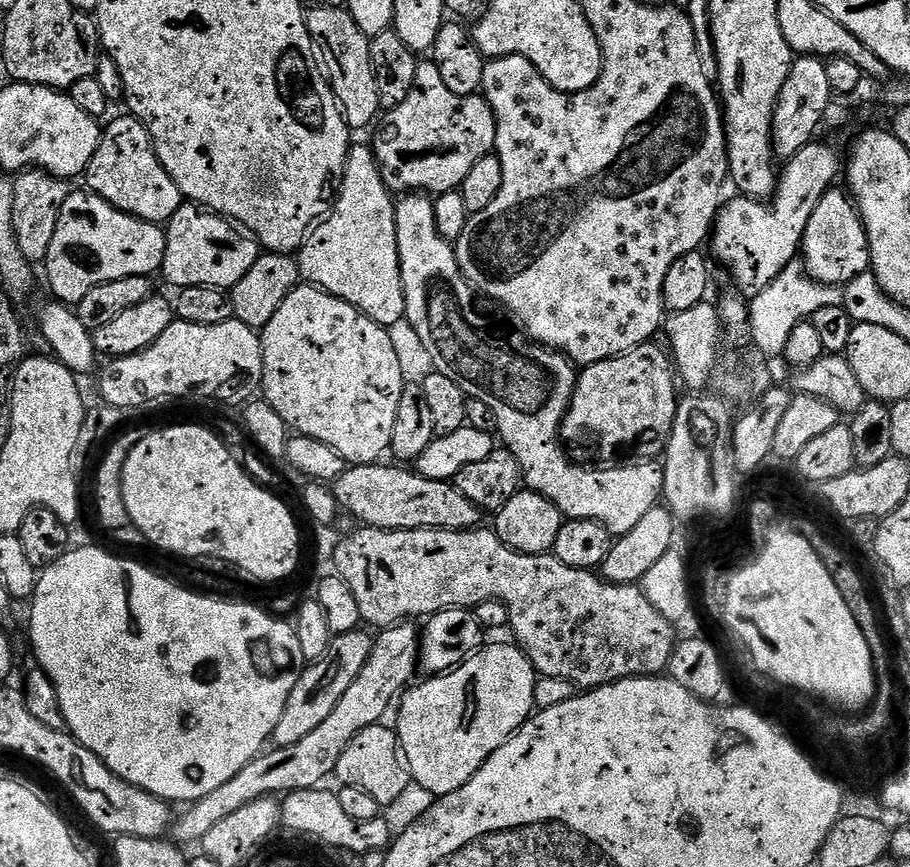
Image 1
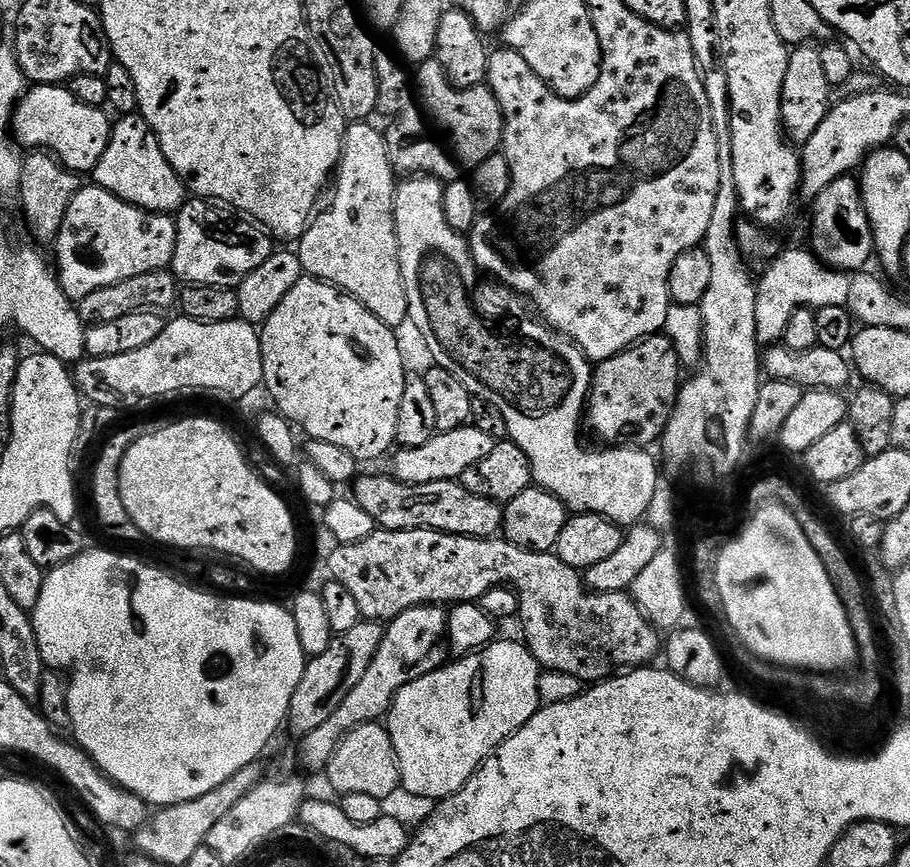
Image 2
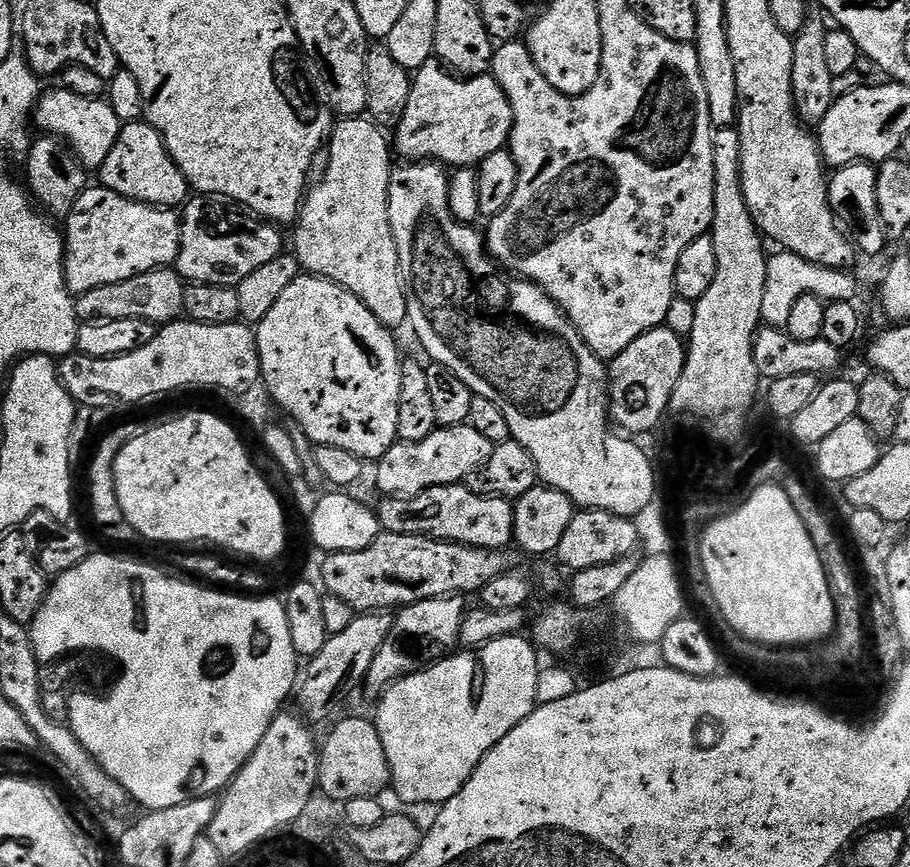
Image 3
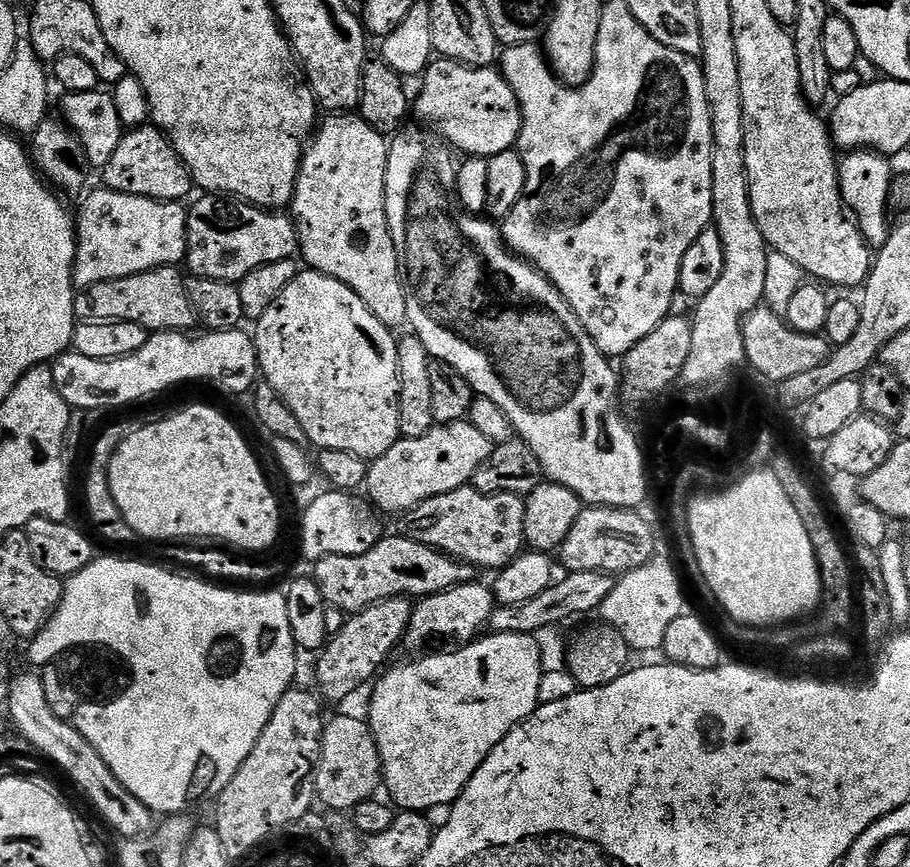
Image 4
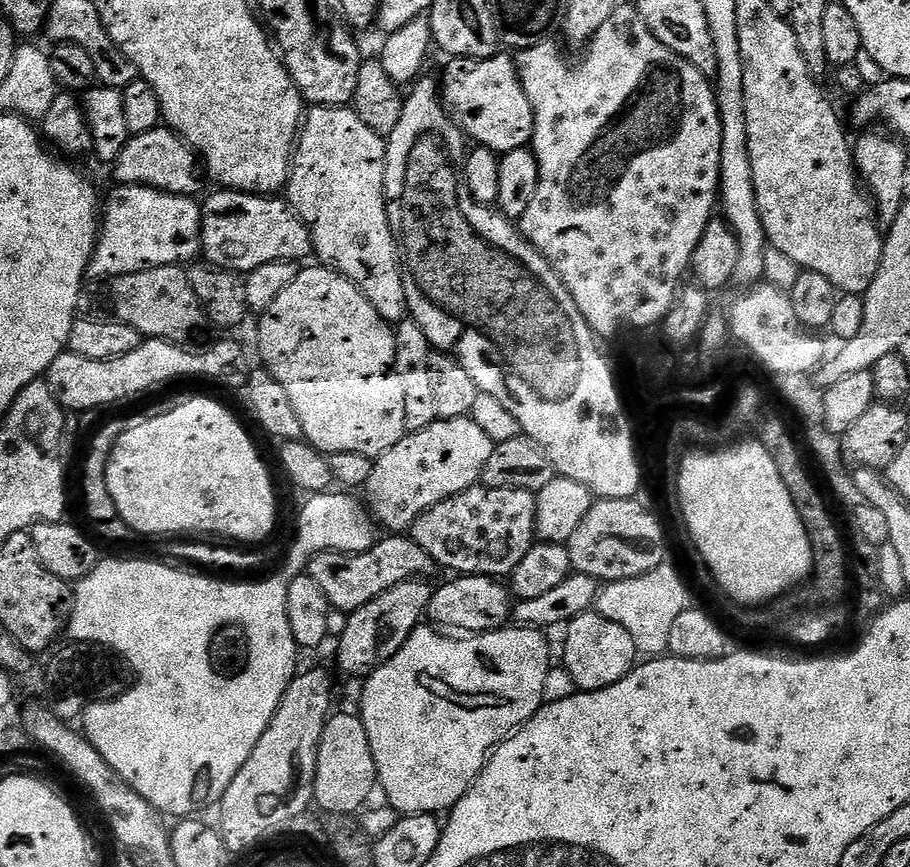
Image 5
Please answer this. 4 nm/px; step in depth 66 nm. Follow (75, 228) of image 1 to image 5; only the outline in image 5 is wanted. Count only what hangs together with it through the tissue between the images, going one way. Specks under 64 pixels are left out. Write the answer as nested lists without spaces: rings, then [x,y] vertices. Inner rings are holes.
[[[126,184],[113,187],[113,189],[113,192],[106,196],[106,203],[102,208],[96,249],[92,251],[92,257],[88,263],[87,275],[89,277],[97,276],[97,281],[103,282],[109,276],[125,276],[147,268],[171,264],[184,266],[201,255],[200,204],[193,197],[160,192],[157,188],[147,188],[141,184]]]

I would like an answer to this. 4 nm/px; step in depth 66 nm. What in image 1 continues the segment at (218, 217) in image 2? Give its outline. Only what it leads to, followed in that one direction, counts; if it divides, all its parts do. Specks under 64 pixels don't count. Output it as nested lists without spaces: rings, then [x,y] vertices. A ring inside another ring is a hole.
[[[191,202],[181,203],[180,208],[168,219],[164,237],[166,254],[162,276],[176,290],[190,286],[214,286],[230,290],[242,282],[250,266],[254,266],[262,255],[255,236],[245,232],[239,224]]]

